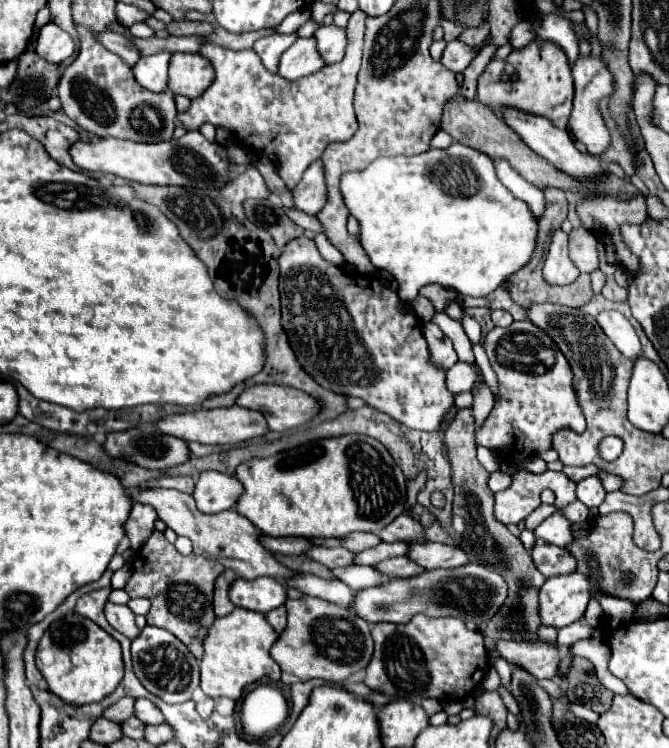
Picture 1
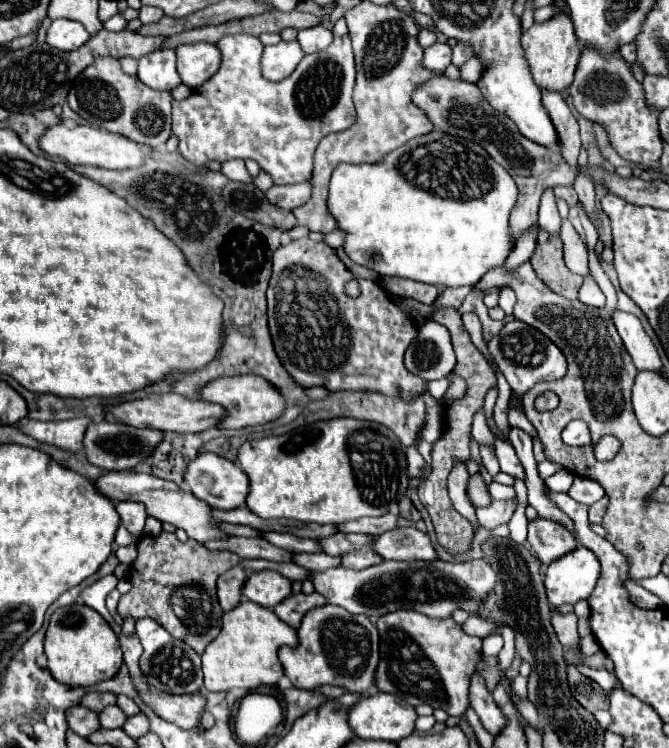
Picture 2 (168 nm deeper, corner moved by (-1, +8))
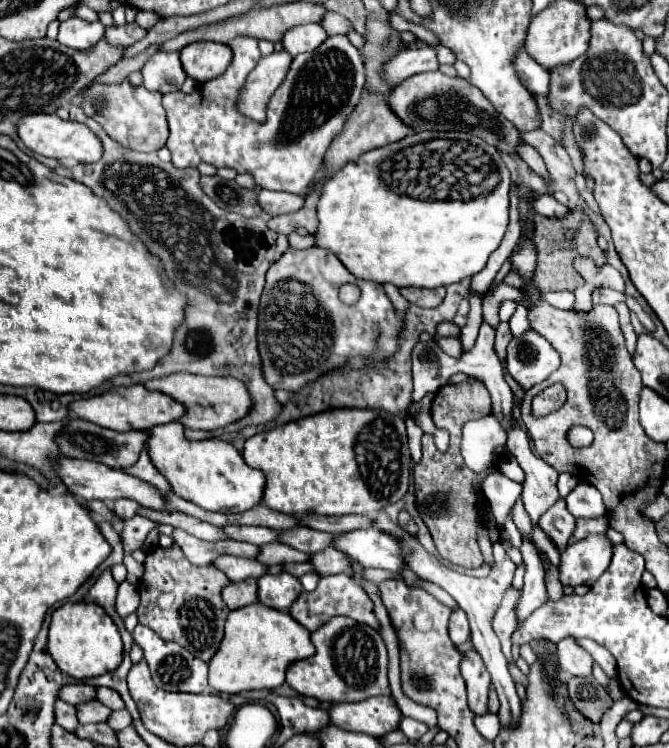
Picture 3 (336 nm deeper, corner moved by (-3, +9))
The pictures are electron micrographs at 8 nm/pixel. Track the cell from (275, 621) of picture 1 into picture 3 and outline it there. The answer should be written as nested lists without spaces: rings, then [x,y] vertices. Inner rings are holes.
[[[336,574],[336,576],[320,578],[318,588],[314,592],[302,592],[296,598],[296,602],[290,606],[290,616],[310,632],[316,630],[320,624],[324,624],[326,620],[330,620],[332,616],[350,616],[362,624],[370,624],[372,628],[378,628],[378,620],[370,610],[370,602],[372,600],[368,598],[368,594],[358,584],[354,584],[348,574]]]

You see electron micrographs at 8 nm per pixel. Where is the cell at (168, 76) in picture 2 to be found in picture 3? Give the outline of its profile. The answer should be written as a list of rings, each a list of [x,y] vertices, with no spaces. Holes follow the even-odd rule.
[[[158,52],[142,68],[144,86],[156,92],[176,92],[186,80],[178,52]]]

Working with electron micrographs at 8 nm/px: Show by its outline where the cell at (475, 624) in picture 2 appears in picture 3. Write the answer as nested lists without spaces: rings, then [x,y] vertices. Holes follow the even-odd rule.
[[[454,610],[454,612],[452,612],[448,630],[450,630],[450,638],[454,640],[454,644],[456,644],[456,646],[460,646],[460,644],[464,644],[464,642],[468,642],[468,640],[470,640],[470,626],[468,626],[468,618],[466,618],[466,614],[464,614],[462,610]]]

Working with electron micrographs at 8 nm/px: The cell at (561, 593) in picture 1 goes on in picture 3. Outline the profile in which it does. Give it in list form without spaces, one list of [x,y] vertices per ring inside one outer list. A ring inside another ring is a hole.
[[[588,536],[570,544],[560,554],[560,582],[562,586],[592,586],[608,568],[612,558],[612,542],[602,536]]]

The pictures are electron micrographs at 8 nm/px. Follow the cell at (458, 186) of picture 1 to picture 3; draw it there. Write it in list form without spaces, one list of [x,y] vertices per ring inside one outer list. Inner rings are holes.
[[[418,132],[418,134],[410,134],[394,144],[388,144],[384,148],[376,148],[366,152],[366,156],[362,156],[358,162],[350,162],[346,164],[342,170],[338,170],[326,184],[322,190],[322,196],[318,200],[318,234],[316,234],[316,246],[328,248],[332,250],[338,260],[358,278],[364,280],[374,280],[374,282],[390,282],[396,288],[402,286],[418,286],[418,288],[438,288],[438,286],[448,286],[454,282],[460,282],[464,278],[472,278],[474,274],[478,274],[490,254],[500,246],[508,220],[510,220],[510,190],[512,190],[512,178],[510,178],[510,170],[506,168],[502,156],[498,154],[496,148],[488,146],[482,138],[478,136],[470,136],[466,132]]]

